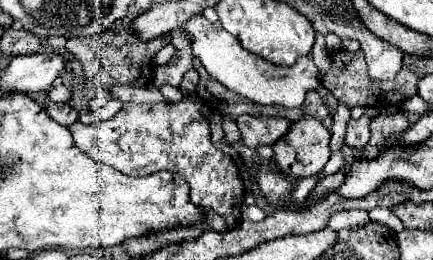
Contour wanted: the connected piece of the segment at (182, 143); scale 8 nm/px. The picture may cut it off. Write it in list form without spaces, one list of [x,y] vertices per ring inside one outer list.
[[[184,94],[178,102],[160,102],[148,108],[144,104],[124,102],[122,110],[110,120],[92,126],[74,122],[68,128],[80,150],[128,176],[146,176],[160,170],[180,174],[190,184],[190,200],[196,206],[214,210],[234,228],[240,222],[244,182],[234,160],[210,142],[208,118],[202,108],[204,100],[196,94]]]

